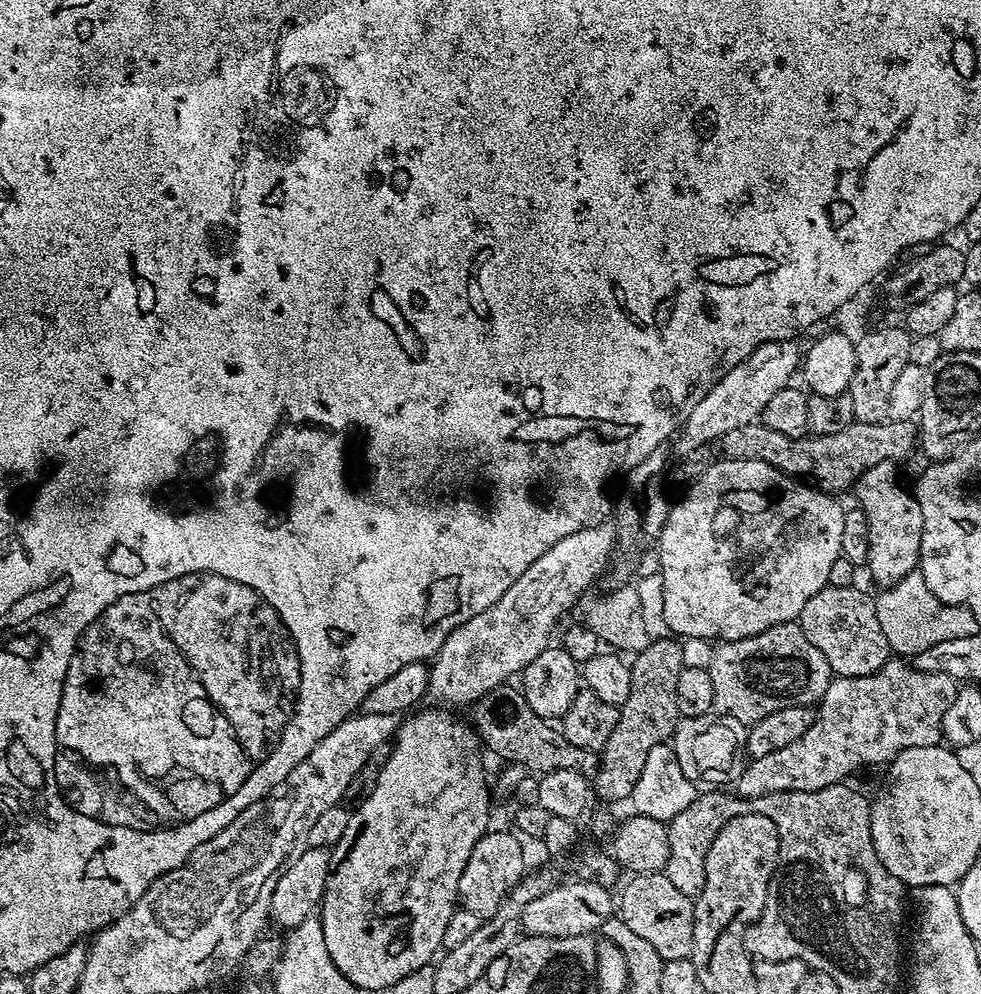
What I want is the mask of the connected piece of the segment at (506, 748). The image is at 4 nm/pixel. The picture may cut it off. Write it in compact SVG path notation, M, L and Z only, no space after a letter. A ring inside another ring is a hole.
M509 682L494 686L494 690L482 694L482 698L478 698L470 706L470 712L472 712L470 723L476 735L480 737L481 745L487 751L489 748L494 755L501 756L504 762L520 763L532 774L543 774L561 768L562 770L580 771L589 778L594 777L596 771L599 770L600 752L582 750L582 746L574 746L570 742L566 742L566 738L555 723L543 720L541 716L534 714L534 710L530 710L530 702L526 702L523 691L517 685L515 688L514 685L515 683Z

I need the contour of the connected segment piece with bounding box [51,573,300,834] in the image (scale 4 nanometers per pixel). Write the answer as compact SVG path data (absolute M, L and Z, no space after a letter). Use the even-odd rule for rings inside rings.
M190 573L177 574L148 585L148 588L141 590L136 588L128 595L108 600L108 604L100 608L96 617L88 620L88 624L80 628L77 641L73 643L73 653L64 663L63 673L58 681L60 688L57 708L54 709L55 716L51 718L55 799L58 805L68 808L69 812L84 816L85 819L93 819L94 822L99 822L101 827L154 834L159 828L177 828L198 818L198 814L206 814L206 810L214 810L214 806L223 804L227 796L238 794L238 790L242 790L242 782L250 778L254 763L244 752L252 748L248 740L252 740L252 736L264 736L264 744L256 744L256 748L264 752L264 756L260 756L260 762L266 761L276 754L276 752L268 752L268 744L272 744L272 748L278 748L278 745L284 743L284 736L288 735L289 729L292 729L292 719L296 717L296 712L299 712L300 696L296 696L296 672L256 672L256 688L252 688L252 692L256 692L252 700L256 700L256 704L236 704L236 696L244 700L244 692L248 692L248 688L240 688L240 672L228 672L228 688L220 688L220 692L216 692L216 688L203 688L190 661L186 659L186 652L178 650L176 636L172 636L172 624L180 624L176 616L180 616L180 612L188 612L188 600L176 600L176 596L184 596L184 588L192 584L192 580L188 580L189 575ZM218 707L221 714L225 716L227 727L231 728L234 724L236 726L230 730L232 735L228 740L204 740L204 720L214 720L219 712Z

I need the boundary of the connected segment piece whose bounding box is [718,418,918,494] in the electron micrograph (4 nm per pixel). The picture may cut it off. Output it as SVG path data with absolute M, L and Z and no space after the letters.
M889 418L883 424L853 422L846 430L838 430L838 434L786 438L786 434L778 434L778 430L770 430L770 426L757 422L727 432L719 440L718 448L727 459L766 462L790 477L807 478L821 492L837 494L847 488L849 491L870 466L887 460L903 462L911 452L917 451L918 428L913 421Z

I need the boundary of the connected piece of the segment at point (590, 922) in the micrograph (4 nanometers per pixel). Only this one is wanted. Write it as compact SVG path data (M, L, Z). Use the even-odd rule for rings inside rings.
M583 878L584 880L572 880L569 884L553 883L546 894L534 898L530 906L526 906L520 915L521 929L527 935L541 936L542 938L570 938L571 936L592 936L597 930L603 929L607 920L613 919L614 916L614 896L611 896L609 889L603 884L597 884L595 879Z

